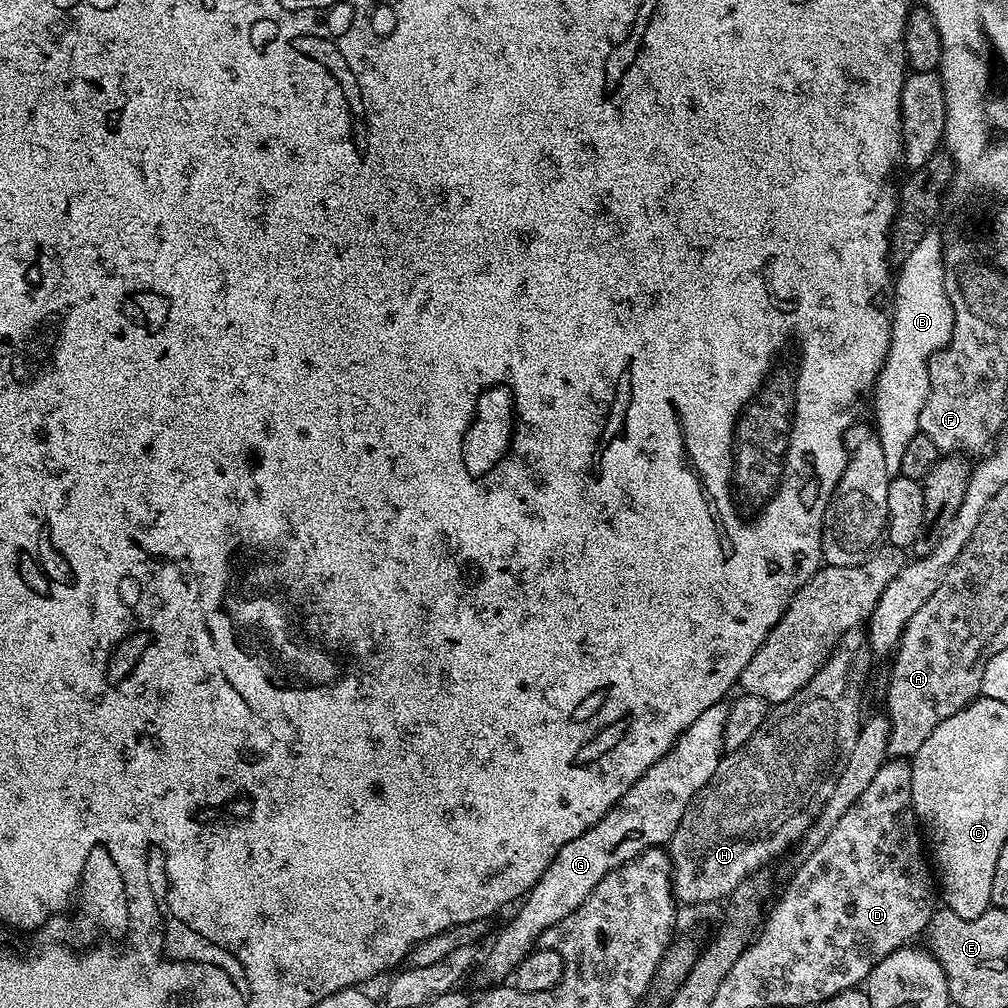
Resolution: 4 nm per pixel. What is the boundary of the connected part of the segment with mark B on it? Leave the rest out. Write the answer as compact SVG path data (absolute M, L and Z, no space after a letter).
M924 235L895 273L894 295L890 300L892 337L874 385L874 431L882 442L882 458L892 474L899 473L906 446L920 432L922 406L926 406L928 397L928 359L939 348L947 346L952 336L954 314L952 299L944 289L944 248L939 238L932 235Z

